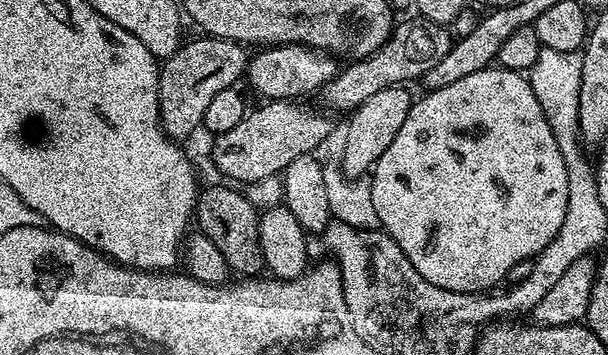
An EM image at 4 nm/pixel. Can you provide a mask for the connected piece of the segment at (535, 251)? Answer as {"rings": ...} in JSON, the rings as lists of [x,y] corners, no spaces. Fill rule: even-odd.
{"rings":[[[499,65],[487,67],[478,73],[470,73],[470,77],[462,77],[462,81],[454,81],[454,85],[446,85],[437,91],[428,91],[421,99],[419,96],[413,102],[406,121],[402,121],[402,129],[398,129],[398,137],[390,141],[386,153],[382,153],[382,157],[372,168],[370,182],[374,213],[378,213],[380,227],[399,245],[402,253],[406,253],[410,265],[414,265],[414,269],[418,269],[418,273],[422,273],[426,281],[451,291],[491,292],[493,288],[508,279],[510,269],[518,265],[518,261],[535,260],[540,251],[554,241],[558,229],[562,227],[562,220],[566,217],[566,197],[568,196],[566,161],[562,161],[562,153],[546,121],[546,113],[542,113],[542,105],[538,105],[538,97],[534,97],[531,82],[521,72],[510,71]]]}

